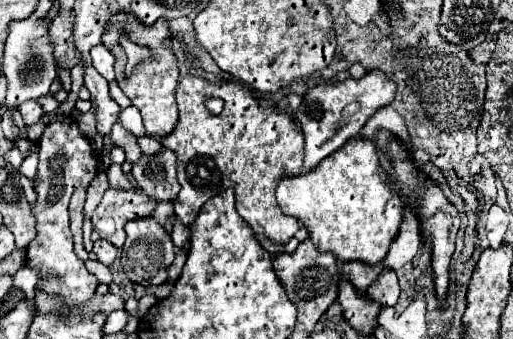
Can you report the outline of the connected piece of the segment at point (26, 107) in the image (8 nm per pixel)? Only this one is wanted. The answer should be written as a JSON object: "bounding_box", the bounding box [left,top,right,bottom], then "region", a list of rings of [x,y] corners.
{"bounding_box":[18,99,44,125],"region":[[[30,99],[30,101],[22,103],[22,105],[18,107],[18,111],[20,111],[20,115],[22,115],[22,119],[24,119],[24,123],[26,123],[26,125],[34,125],[34,123],[38,123],[38,121],[40,121],[40,117],[44,115],[42,107],[40,107],[40,105],[38,105],[38,101],[34,101],[34,99]]]}

